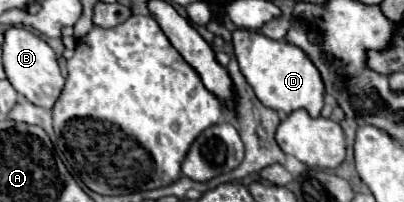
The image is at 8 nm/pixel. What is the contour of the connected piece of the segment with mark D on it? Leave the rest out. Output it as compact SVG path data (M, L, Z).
M235 30L233 32L233 48L241 68L241 74L247 78L249 86L261 98L261 104L291 114L293 110L307 110L311 118L317 118L323 108L323 80L305 52L293 44L265 38L255 30Z

